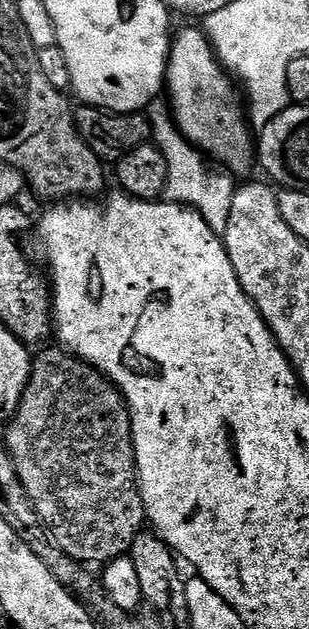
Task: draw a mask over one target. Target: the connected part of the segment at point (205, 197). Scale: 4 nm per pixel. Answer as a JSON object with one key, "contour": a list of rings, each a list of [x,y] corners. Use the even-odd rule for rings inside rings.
{"contour":[[[154,102],[150,104],[147,109],[147,119],[151,129],[152,143],[163,154],[163,158],[167,158],[165,196],[172,203],[194,208],[207,222],[207,226],[211,226],[213,232],[224,234],[227,230],[227,222],[231,218],[231,198],[235,194],[234,177],[224,171],[221,171],[222,173],[212,172],[209,169],[210,161],[198,149],[194,148],[177,128],[168,103]]]}

